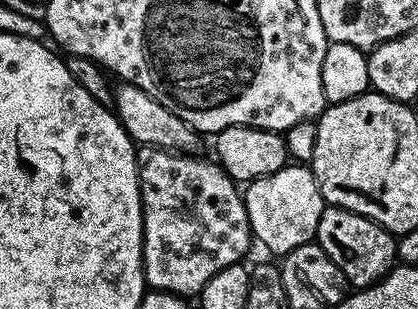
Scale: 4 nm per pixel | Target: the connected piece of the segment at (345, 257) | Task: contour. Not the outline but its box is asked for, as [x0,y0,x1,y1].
[316,206,396,289]

